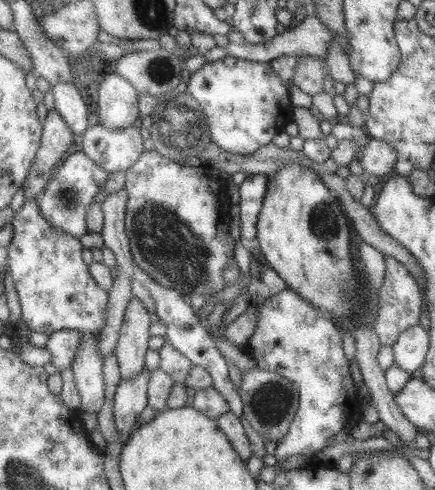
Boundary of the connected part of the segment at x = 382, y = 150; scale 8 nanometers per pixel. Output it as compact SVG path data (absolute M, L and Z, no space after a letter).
M370 138L361 155L365 177L374 175L385 179L394 173L397 152L389 142Z

